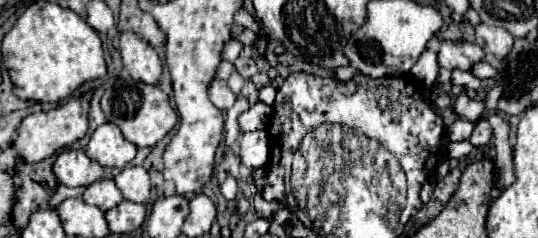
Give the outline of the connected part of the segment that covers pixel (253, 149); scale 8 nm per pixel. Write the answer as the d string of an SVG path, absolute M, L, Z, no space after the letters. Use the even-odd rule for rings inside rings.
M256 130L256 132L246 132L240 140L240 160L248 168L258 168L268 162L270 156L270 146L268 146L268 134L266 130Z

